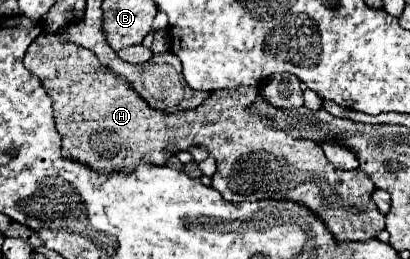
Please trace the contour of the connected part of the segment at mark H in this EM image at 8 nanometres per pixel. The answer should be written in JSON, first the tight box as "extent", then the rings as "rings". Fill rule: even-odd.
{"extent":[23,34,385,242],"rings":[[[39,34],[31,42],[23,64],[39,76],[45,92],[53,100],[55,128],[63,138],[63,158],[81,162],[103,174],[131,174],[139,164],[163,166],[169,156],[189,152],[191,146],[203,146],[217,165],[211,187],[227,202],[267,198],[297,202],[321,218],[333,238],[341,242],[375,238],[385,228],[385,216],[371,200],[373,184],[367,174],[331,168],[321,146],[287,136],[247,112],[259,94],[257,88],[217,90],[195,110],[167,114],[149,108],[119,76],[103,68],[91,50],[61,42],[57,34]]]}

